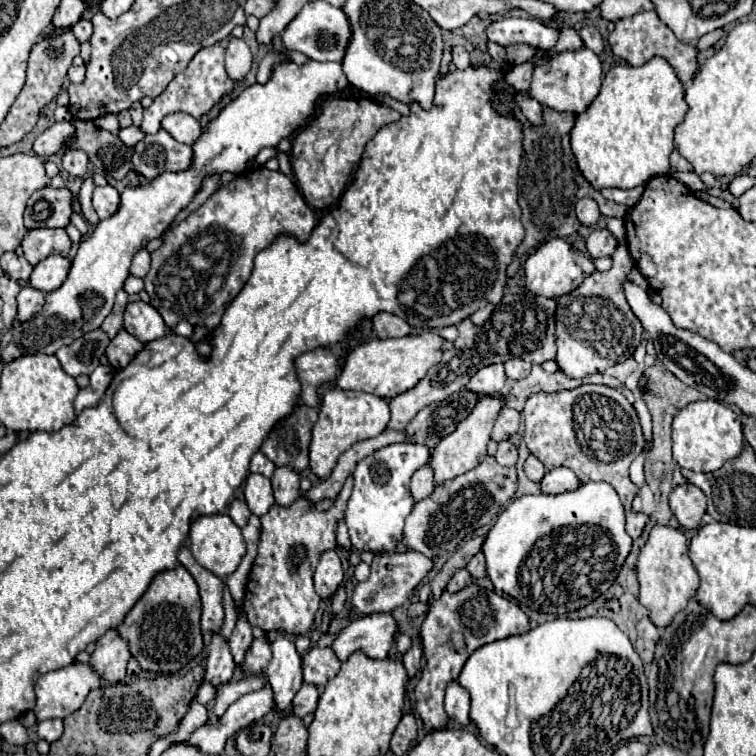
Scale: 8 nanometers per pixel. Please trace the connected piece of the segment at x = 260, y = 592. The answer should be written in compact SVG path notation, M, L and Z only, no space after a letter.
M352 477L344 489L336 495L332 509L320 513L308 509L308 499L298 497L292 505L274 505L268 515L262 517L262 535L258 543L258 557L250 569L246 583L244 609L250 625L262 631L280 631L288 635L304 635L314 621L320 607L320 597L314 591L312 573L320 555L328 549L336 549L336 521L344 517L344 503L352 491Z

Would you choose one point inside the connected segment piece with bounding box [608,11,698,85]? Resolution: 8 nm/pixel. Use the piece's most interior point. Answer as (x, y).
(637, 39)

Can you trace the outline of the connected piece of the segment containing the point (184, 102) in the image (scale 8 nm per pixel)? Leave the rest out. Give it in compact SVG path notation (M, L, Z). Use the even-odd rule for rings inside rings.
M214 43L210 47L200 49L192 57L190 65L174 77L174 81L166 87L166 91L162 95L158 95L148 109L144 109L144 119L142 119L140 129L144 133L158 133L162 119L170 113L176 113L176 111L184 111L184 113L190 113L194 117L208 115L214 109L214 105L222 101L222 97L240 89L242 81L234 81L228 77L226 67L224 67L224 59L226 59L226 49L222 47L222 43Z

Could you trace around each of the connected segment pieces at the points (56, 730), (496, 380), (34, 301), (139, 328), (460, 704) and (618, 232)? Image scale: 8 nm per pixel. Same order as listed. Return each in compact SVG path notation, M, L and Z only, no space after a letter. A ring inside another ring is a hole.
M46 719L38 723L38 735L48 743L60 739L62 735L62 719Z
M496 363L496 365L488 365L482 367L466 385L470 391L476 393L500 393L506 385L506 373L504 373L504 365Z
M26 285L20 293L18 293L18 321L28 321L32 319L32 315L40 313L44 307L44 293Z
M144 301L128 303L124 311L124 329L136 339L140 339L142 343L148 343L166 335L164 319L160 319L160 313L150 303L144 303Z
M458 681L448 683L444 707L446 707L446 713L452 721L456 721L460 725L470 723L470 695L464 687L458 685Z
M616 217L610 219L608 225L606 225L606 229L612 231L620 243L626 243L626 229L624 229L624 221L622 219L616 219Z

